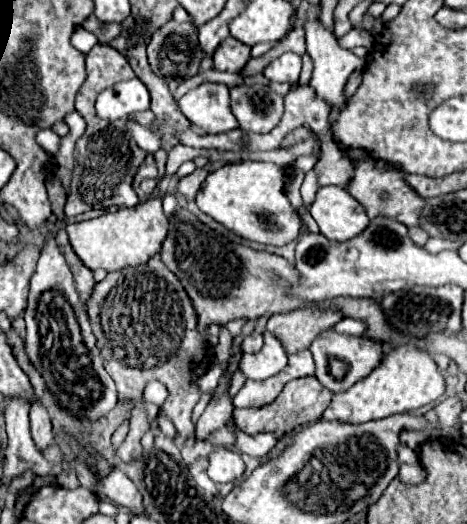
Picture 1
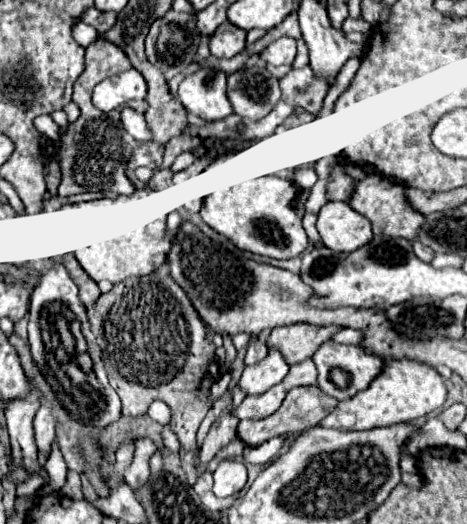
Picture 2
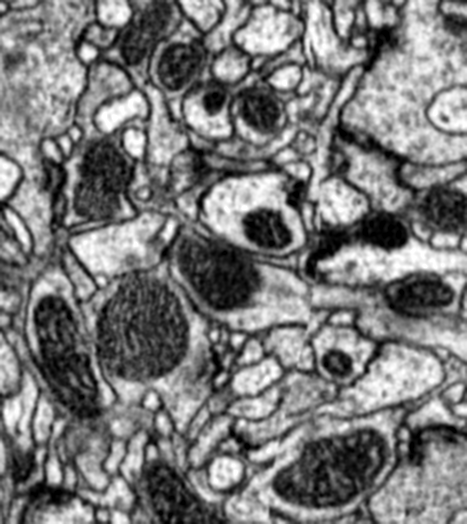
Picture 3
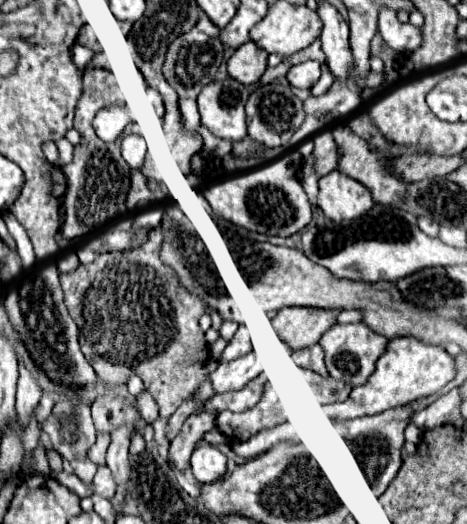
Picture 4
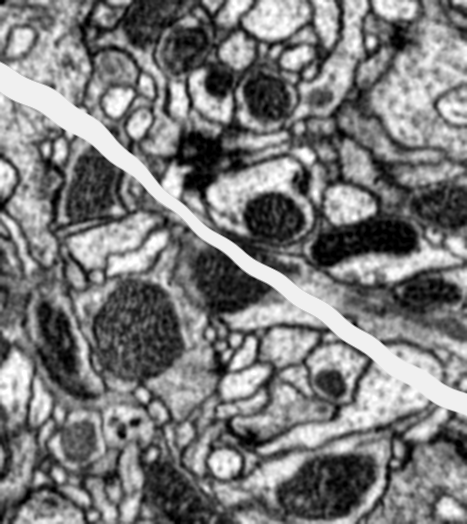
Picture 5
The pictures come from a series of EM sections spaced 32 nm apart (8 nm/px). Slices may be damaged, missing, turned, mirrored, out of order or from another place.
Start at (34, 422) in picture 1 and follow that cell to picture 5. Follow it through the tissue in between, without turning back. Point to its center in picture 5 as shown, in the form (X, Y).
(41, 410)

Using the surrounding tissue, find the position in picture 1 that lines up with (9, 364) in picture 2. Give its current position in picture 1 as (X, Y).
(7, 356)

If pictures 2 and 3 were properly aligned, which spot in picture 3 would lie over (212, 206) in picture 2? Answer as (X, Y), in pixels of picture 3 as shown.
(209, 206)

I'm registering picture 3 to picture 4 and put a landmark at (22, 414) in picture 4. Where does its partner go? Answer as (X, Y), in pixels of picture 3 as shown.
(39, 429)

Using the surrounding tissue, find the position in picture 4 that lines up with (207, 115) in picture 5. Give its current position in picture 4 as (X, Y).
(219, 130)

